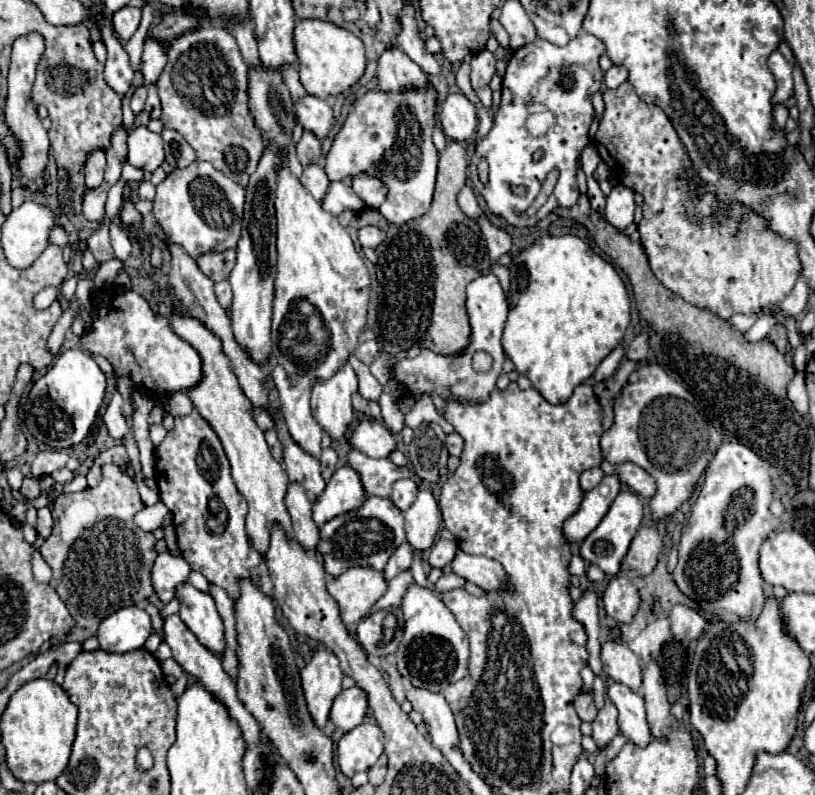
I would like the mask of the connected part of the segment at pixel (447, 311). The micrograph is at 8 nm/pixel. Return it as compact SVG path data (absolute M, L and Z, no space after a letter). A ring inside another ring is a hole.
M451 140L439 156L435 196L427 214L405 226L387 222L375 208L367 208L357 216L359 228L373 224L387 232L387 240L377 248L379 262L375 268L381 300L373 332L379 346L389 354L397 354L397 348L405 352L411 346L419 346L441 356L459 356L471 342L465 288L489 268L489 252L479 224L459 208L457 194L465 182L467 152L459 142ZM427 240L431 248L427 248Z

